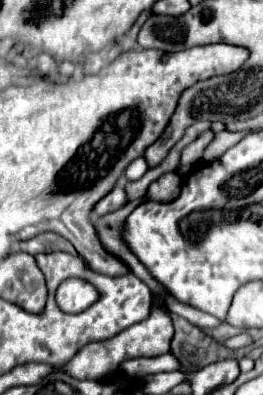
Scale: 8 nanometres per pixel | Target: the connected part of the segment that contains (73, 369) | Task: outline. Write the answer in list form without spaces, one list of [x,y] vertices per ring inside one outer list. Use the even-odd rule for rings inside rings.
[[[155,299],[147,321],[141,321],[141,323],[121,331],[117,337],[111,337],[107,341],[95,341],[95,343],[81,347],[73,359],[69,359],[65,365],[61,365],[61,369],[65,369],[65,373],[69,373],[71,377],[77,377],[77,379],[101,379],[105,373],[117,371],[119,363],[123,363],[127,359],[157,357],[157,355],[167,353],[170,351],[174,328],[169,313],[165,313],[163,307],[165,307],[165,303],[161,299]]]

